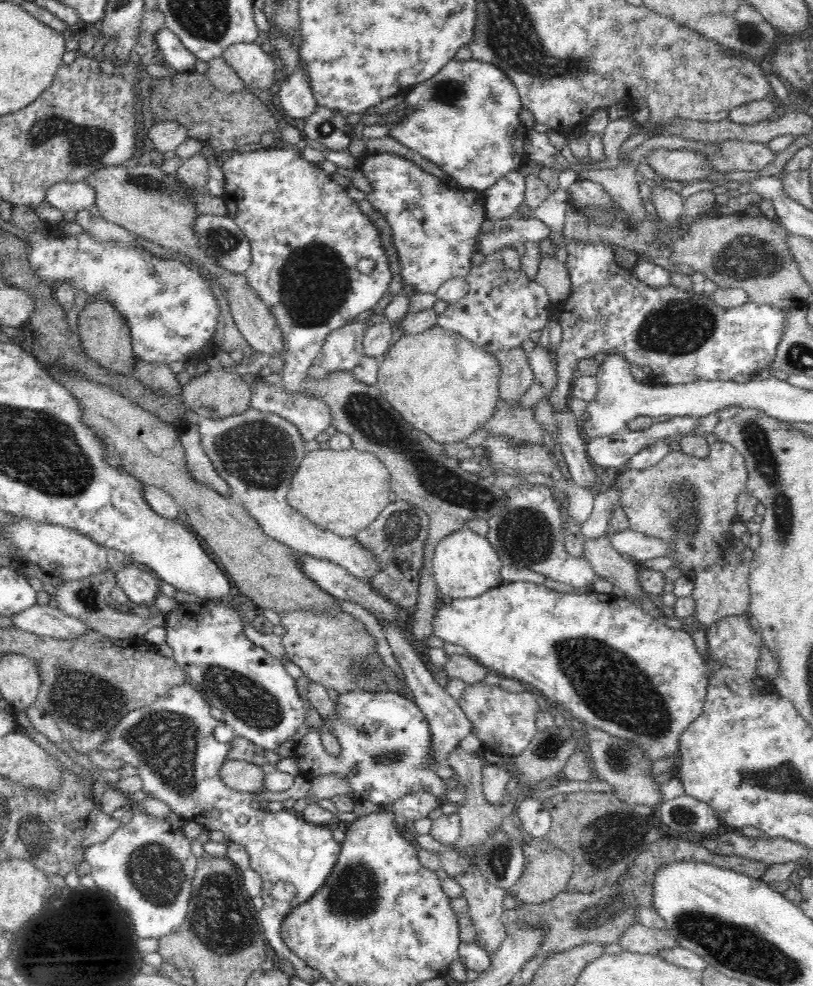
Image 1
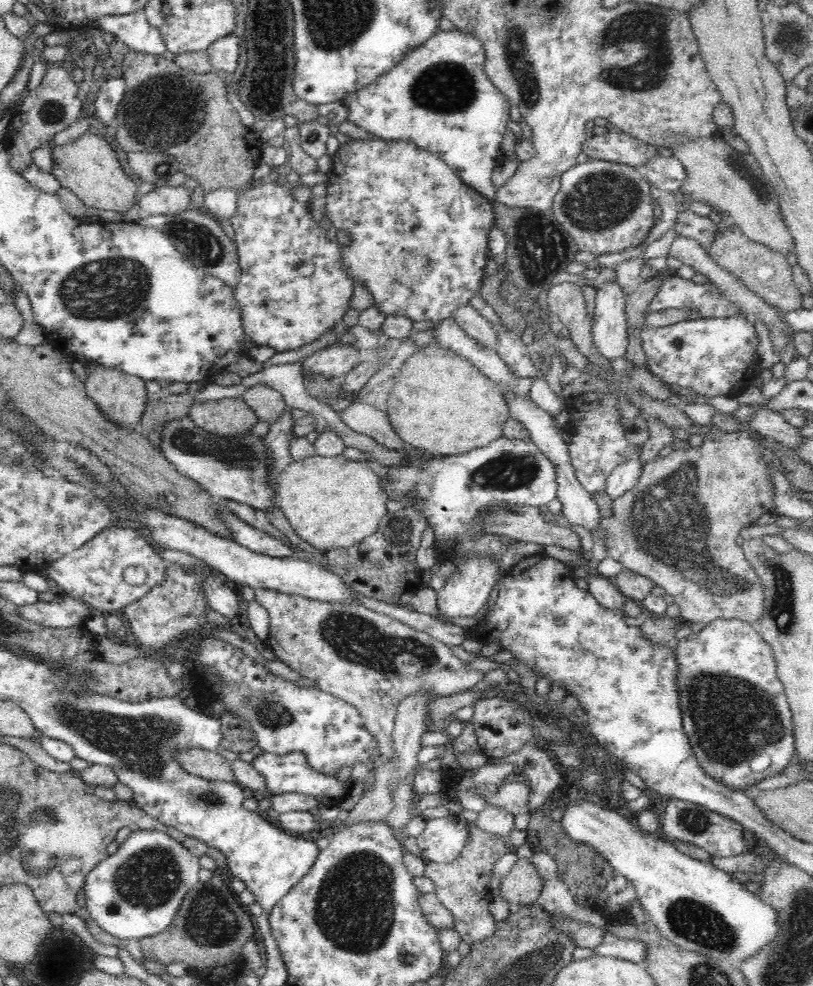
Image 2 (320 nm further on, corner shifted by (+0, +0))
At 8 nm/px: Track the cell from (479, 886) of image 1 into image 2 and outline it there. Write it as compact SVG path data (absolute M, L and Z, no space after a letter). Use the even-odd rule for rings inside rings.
M469 822L469 837L460 856L450 864L426 863L422 876L434 884L434 894L438 900L452 913L453 928L460 938L471 945L494 934L494 916L488 911L490 896L487 887L492 882L492 869L496 860L500 860L512 847L509 839L502 839L486 831L480 831L476 823Z

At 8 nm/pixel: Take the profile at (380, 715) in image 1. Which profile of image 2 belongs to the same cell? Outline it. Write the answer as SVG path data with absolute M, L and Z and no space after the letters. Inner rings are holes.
M263 752L259 756L255 756L250 764L264 778L264 783L266 783L265 791L270 796L288 792L306 794L316 798L322 806L331 807L338 806L343 796L349 791L349 781L341 786L338 778L323 776L320 772L313 770L308 765L306 756L303 753L294 752L288 754L288 756L278 756L270 752Z

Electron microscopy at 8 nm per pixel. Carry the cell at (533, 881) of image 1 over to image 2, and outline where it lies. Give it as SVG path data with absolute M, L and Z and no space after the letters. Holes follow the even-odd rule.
M518 858L508 875L501 879L499 889L508 903L532 905L536 904L543 890L543 879L530 859Z

